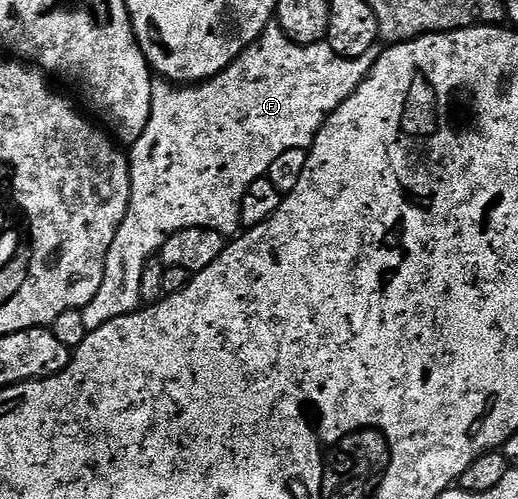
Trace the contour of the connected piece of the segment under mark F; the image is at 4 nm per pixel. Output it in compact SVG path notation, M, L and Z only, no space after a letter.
M272 22L229 67L224 69L223 72L218 72L211 80L204 80L186 86L180 86L174 82L152 83L151 109L149 110L149 122L145 126L145 134L141 134L141 138L137 138L137 142L130 145L129 148L131 162L129 210L125 214L125 222L121 222L121 226L117 230L117 238L113 238L113 246L109 246L109 254L105 258L105 274L101 282L101 290L97 290L97 294L93 294L93 302L89 302L81 309L87 329L105 326L105 322L111 322L113 318L129 314L140 307L141 272L145 268L145 264L158 253L164 242L177 230L208 228L209 230L217 230L221 235L228 238L234 237L241 228L239 223L241 198L245 198L245 190L249 190L249 186L253 186L253 182L264 179L269 166L273 166L275 159L280 154L285 154L285 150L310 149L315 136L327 120L327 116L333 114L333 110L337 110L337 106L341 106L341 102L345 102L345 98L349 98L349 94L353 94L353 90L357 90L359 83L367 77L369 70L377 62L380 51L380 45L374 44L369 46L369 50L365 54L361 54L355 60L350 60L344 56L338 56L326 42L322 44L295 44L281 31L278 23Z

